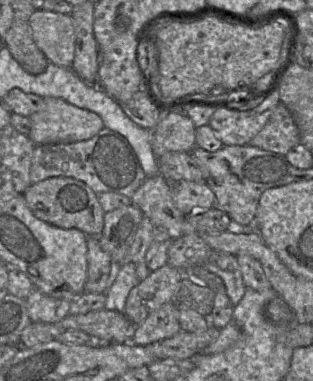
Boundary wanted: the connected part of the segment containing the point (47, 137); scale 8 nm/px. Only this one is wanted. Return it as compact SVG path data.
M43 98L42 108L29 117L32 127L28 138L35 145L84 141L94 137L105 128L101 117L92 111L76 107L60 98Z

